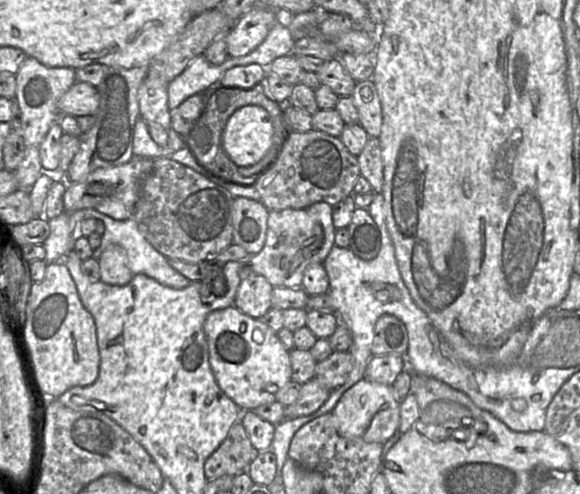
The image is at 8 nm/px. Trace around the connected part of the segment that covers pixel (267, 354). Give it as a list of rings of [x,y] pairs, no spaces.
[[[234,305],[210,312],[203,324],[209,350],[209,362],[221,390],[242,410],[253,410],[261,405],[276,401],[277,394],[291,381],[290,354],[280,341],[277,332],[262,319],[242,313]]]

